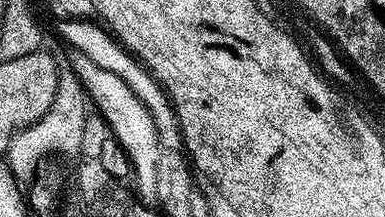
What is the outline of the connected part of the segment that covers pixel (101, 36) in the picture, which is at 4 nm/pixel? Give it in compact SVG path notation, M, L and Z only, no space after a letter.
M69 17L67 19L61 27L61 35L70 43L68 46L74 51L84 53L86 57L91 57L91 61L95 61L95 65L100 65L108 72L115 73L115 77L121 77L123 81L127 81L131 93L135 93L135 97L139 97L139 101L143 101L147 113L151 115L151 121L155 123L155 133L159 133L159 141L163 145L163 149L174 153L180 152L183 147L181 126L177 120L173 102L169 100L169 94L166 93L161 82L146 69L145 64L136 55L126 51L100 22L90 21L85 17Z

